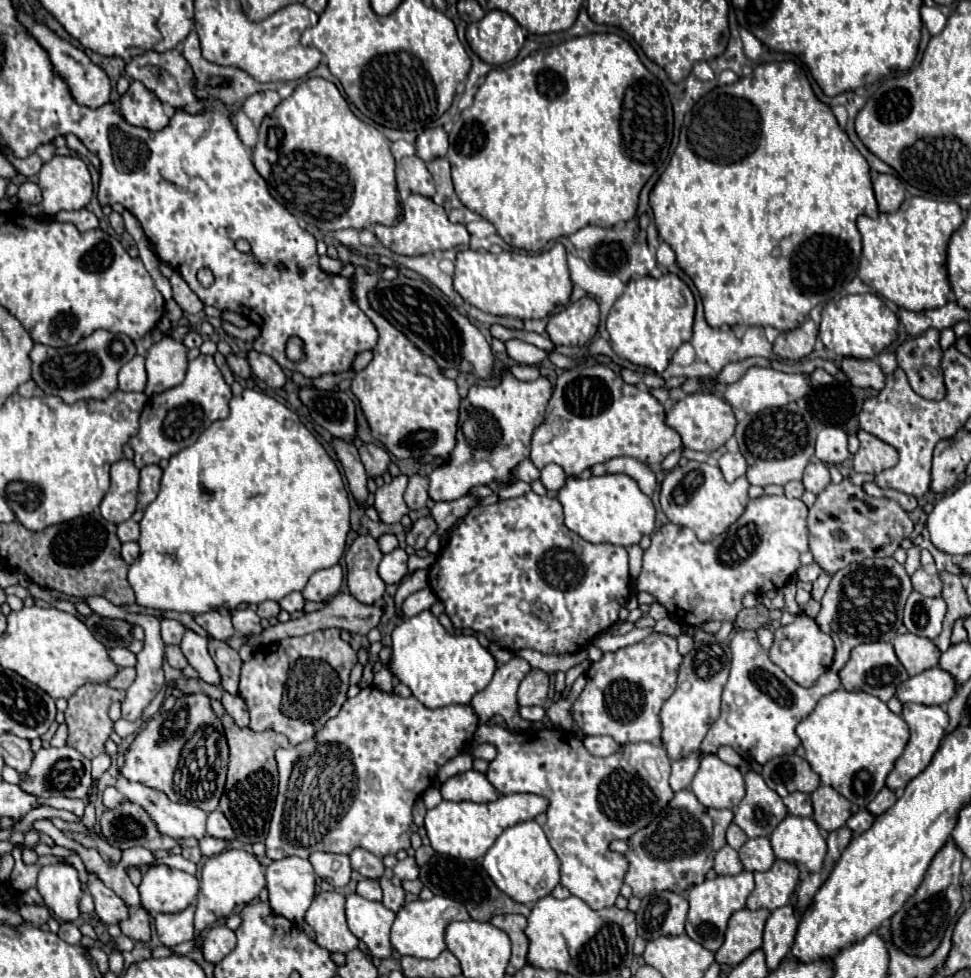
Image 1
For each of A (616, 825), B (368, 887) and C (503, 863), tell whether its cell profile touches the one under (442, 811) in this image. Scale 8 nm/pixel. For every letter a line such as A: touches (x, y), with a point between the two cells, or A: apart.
A: touches (529, 792)
B: apart
C: touches (503, 831)

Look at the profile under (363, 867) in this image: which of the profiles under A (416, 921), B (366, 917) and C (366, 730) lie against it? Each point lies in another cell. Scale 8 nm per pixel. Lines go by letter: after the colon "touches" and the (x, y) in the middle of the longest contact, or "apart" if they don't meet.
A: apart
B: apart
C: touches (367, 850)

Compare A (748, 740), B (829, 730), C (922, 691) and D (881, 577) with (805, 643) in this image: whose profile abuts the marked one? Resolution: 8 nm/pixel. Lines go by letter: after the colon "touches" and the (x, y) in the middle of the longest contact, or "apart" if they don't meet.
A: touches (789, 676)
B: apart
C: apart
D: touches (831, 640)

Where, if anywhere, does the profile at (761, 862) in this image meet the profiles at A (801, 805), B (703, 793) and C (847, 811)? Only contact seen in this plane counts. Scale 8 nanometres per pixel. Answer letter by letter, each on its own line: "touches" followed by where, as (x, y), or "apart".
A: apart
B: apart
C: apart

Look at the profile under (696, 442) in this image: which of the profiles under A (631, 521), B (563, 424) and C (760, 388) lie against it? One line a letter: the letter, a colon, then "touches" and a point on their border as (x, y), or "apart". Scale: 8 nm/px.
A: apart
B: touches (673, 429)
C: touches (727, 401)

